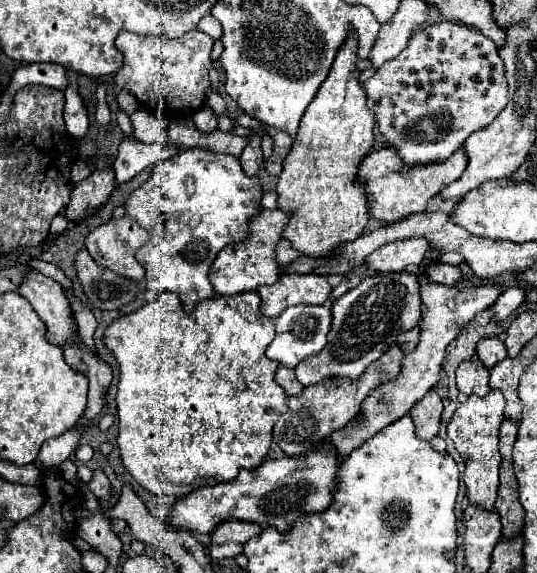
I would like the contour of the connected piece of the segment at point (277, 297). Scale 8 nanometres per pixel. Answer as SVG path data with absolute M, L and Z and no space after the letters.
M288 273L288 275L282 275L274 285L258 287L258 295L262 299L260 311L262 315L276 319L286 307L292 307L292 305L300 305L300 303L322 305L328 299L330 291L332 287L328 279L322 275Z

